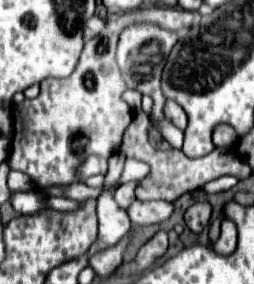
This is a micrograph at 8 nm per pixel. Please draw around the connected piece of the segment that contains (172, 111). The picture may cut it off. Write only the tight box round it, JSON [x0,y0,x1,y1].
[165,101,187,129]

